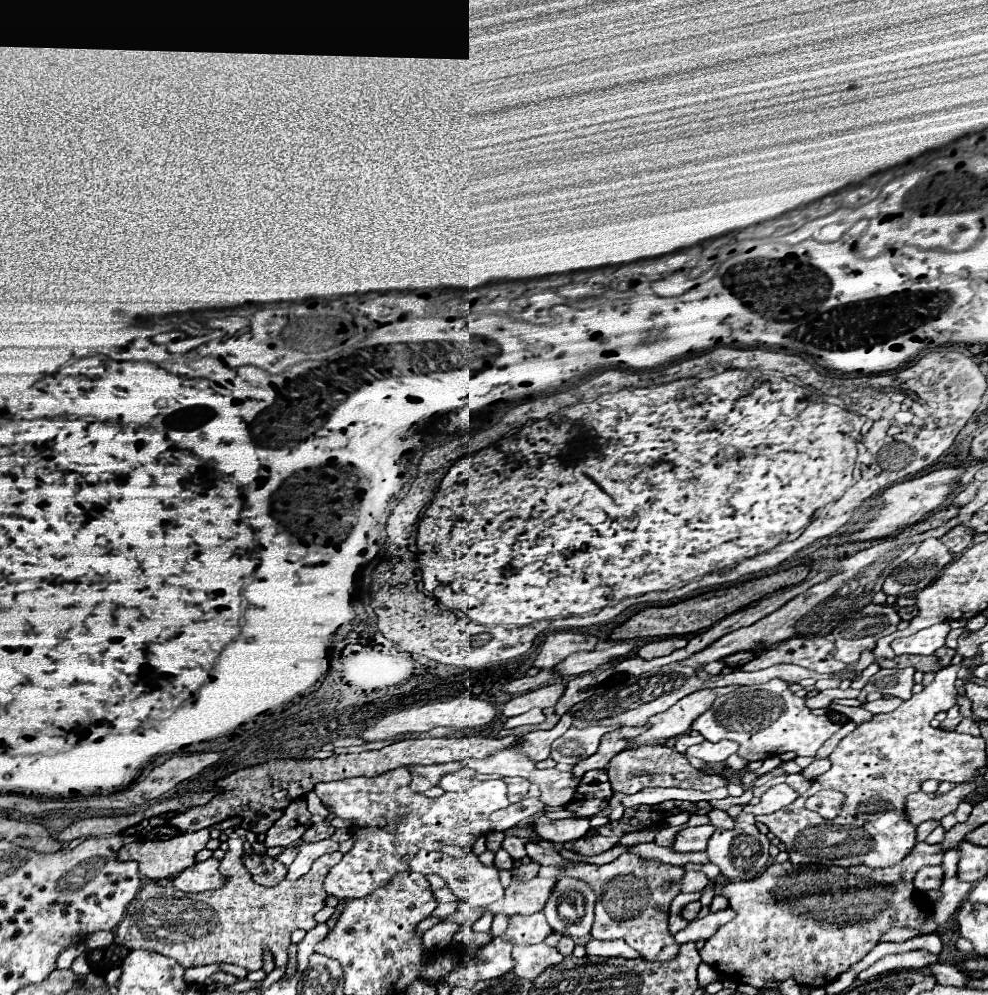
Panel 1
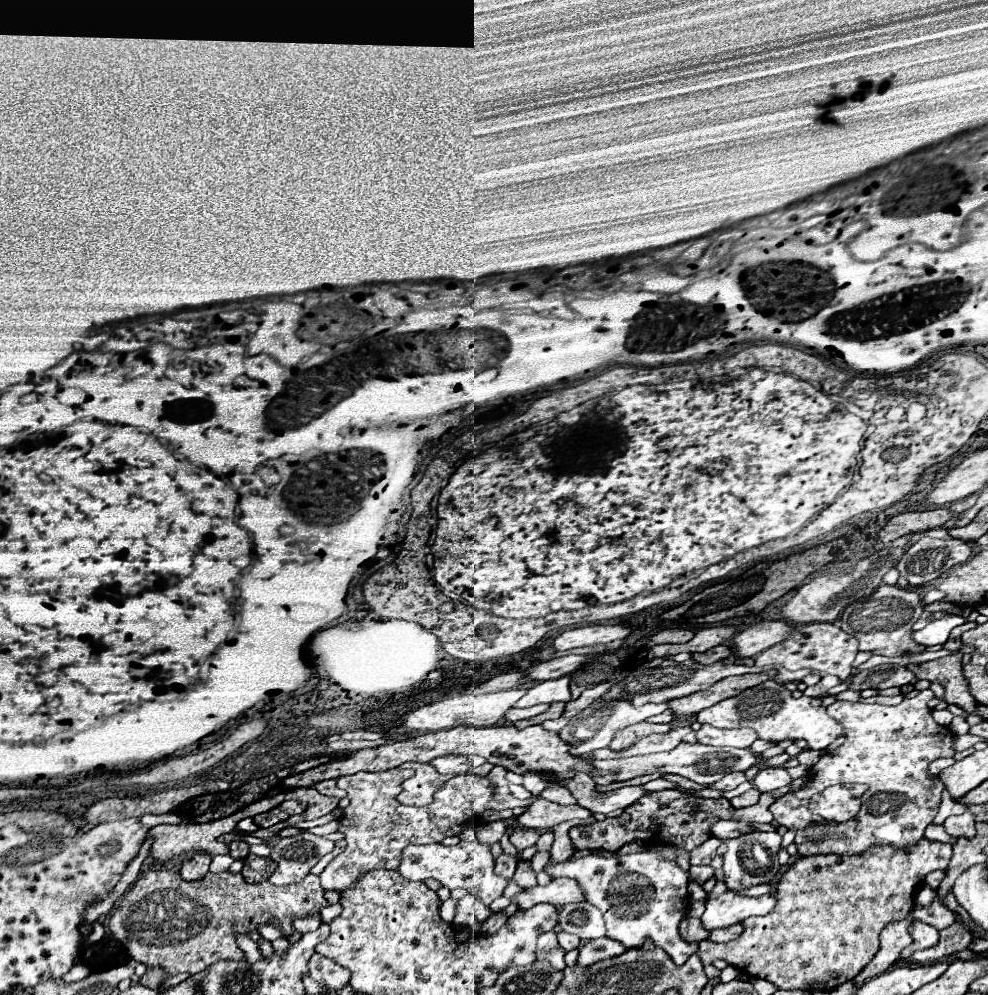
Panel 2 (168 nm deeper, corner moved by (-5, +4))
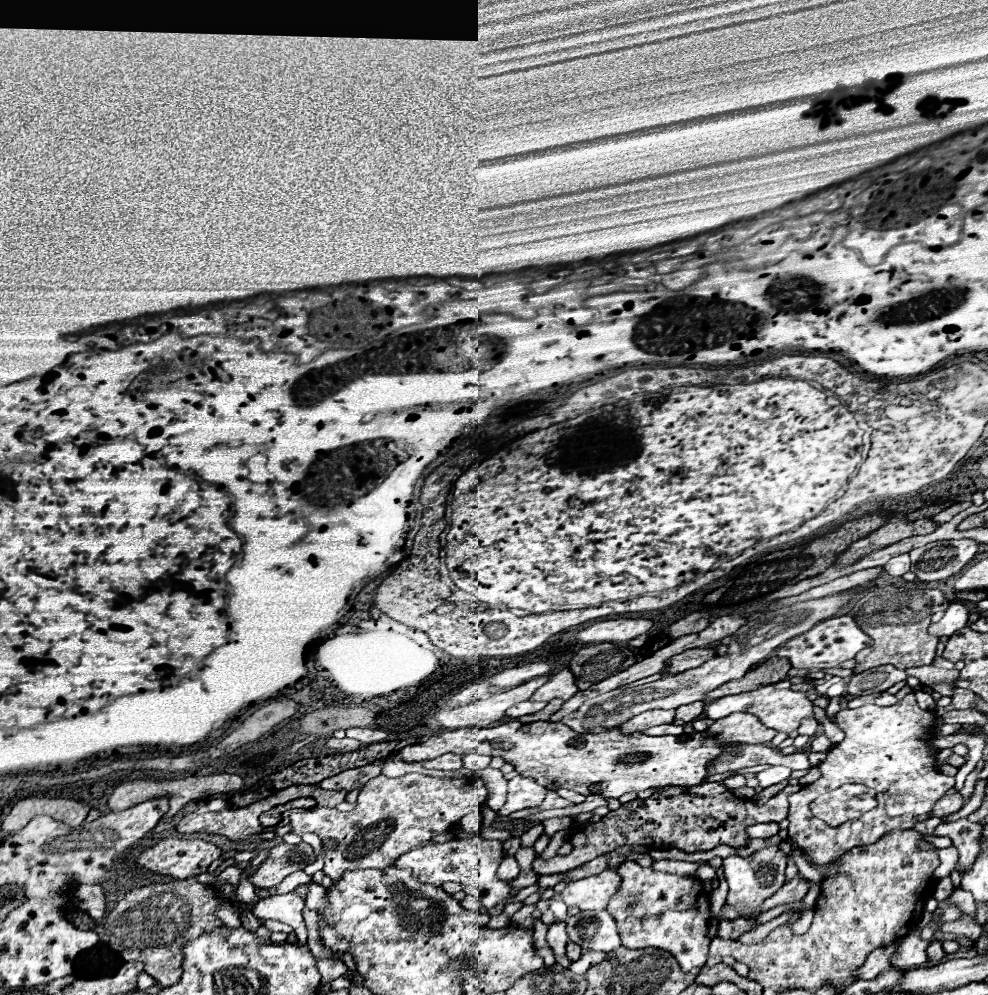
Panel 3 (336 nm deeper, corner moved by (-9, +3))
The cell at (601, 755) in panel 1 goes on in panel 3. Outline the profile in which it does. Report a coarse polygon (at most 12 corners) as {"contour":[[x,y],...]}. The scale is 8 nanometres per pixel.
{"contour":[[692,702],[676,710],[674,724],[688,724],[702,716],[704,702]]}

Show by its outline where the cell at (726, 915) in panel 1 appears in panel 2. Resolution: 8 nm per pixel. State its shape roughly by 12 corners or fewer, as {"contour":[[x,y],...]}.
{"contour":[[689,883],[692,900],[705,901],[700,921],[708,931],[766,915],[772,895],[758,899],[726,891],[709,898],[702,885]]}

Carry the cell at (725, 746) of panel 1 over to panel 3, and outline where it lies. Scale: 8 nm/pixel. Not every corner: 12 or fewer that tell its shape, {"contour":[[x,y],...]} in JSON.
{"contour":[[734,712],[710,734],[728,742],[770,744],[776,736],[756,716]]}

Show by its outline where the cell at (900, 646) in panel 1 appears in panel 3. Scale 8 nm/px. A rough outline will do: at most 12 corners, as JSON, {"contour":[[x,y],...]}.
{"contour":[[950,602],[930,634],[952,636],[968,624],[964,602]]}

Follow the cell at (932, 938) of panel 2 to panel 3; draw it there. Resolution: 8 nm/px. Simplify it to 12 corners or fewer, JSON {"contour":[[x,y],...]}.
{"contour":[[920,930],[900,942],[890,964],[900,970],[926,964]]}

